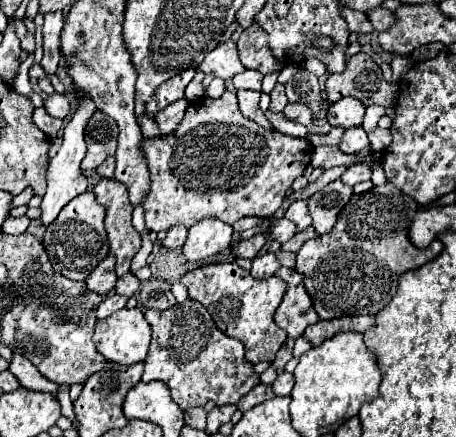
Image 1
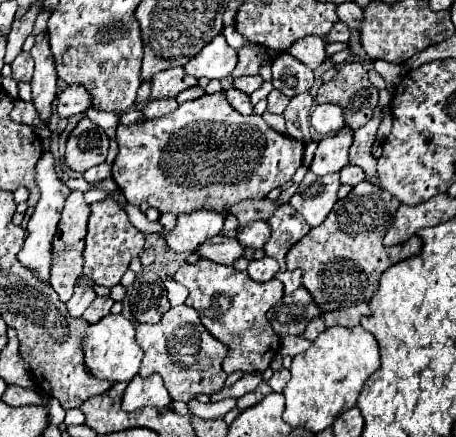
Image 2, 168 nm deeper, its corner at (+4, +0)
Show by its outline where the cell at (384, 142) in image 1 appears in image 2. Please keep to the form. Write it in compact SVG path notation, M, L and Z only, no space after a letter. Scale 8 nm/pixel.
M346 61L336 77L322 83L316 93L316 103L336 103L344 109L346 125L360 129L372 119L378 103L378 89L370 83L360 61Z

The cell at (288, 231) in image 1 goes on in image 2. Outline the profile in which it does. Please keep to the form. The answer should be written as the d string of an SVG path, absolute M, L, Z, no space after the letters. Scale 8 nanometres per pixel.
M254 221L252 225L246 225L244 229L238 229L236 239L244 245L244 247L252 247L252 249L264 249L264 241L268 241L268 223L266 221Z

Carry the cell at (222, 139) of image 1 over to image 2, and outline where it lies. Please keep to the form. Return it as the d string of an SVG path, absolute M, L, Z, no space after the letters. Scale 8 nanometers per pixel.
M224 91L186 101L174 113L160 119L146 119L130 127L118 125L116 139L120 153L112 165L112 177L124 191L128 203L148 203L160 213L174 215L184 215L198 209L226 215L228 207L244 199L264 199L274 187L280 187L294 177L304 157L304 145L300 145L300 141L292 141L288 135L270 129L256 113L240 115L226 101Z

